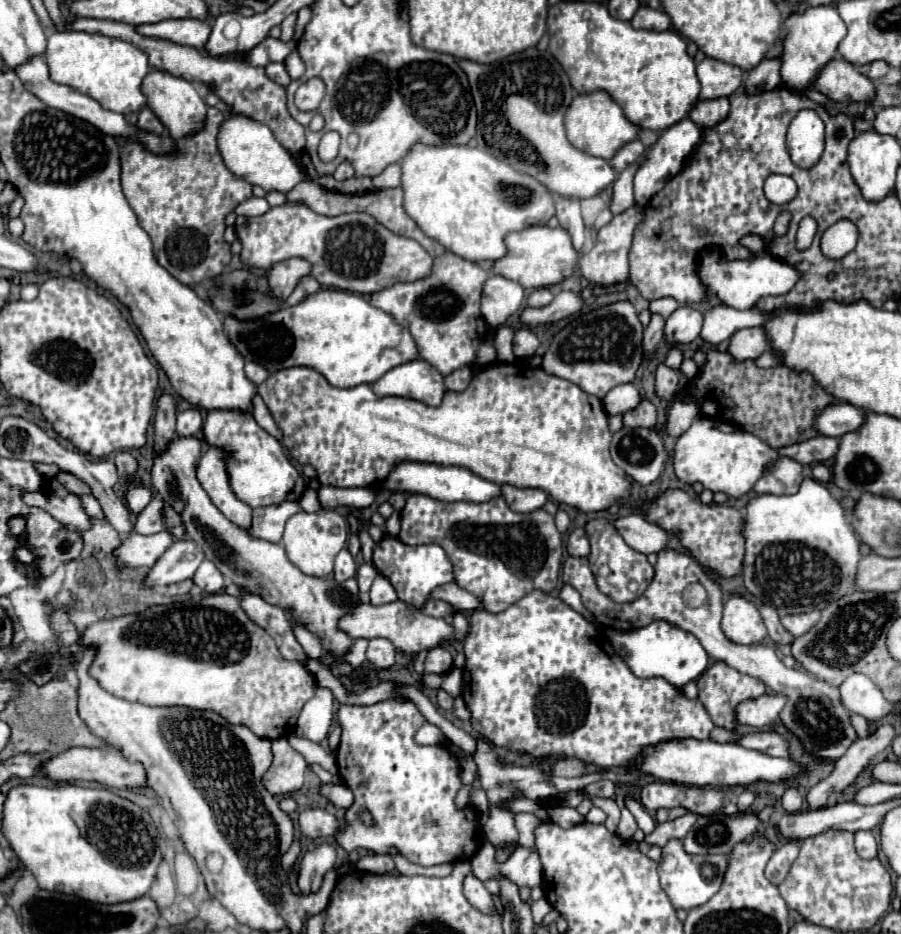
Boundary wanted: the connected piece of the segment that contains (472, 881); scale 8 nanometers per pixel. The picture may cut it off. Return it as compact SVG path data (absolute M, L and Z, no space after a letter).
M468 873L462 881L462 887L464 887L464 895L466 899L480 911L492 911L494 909L494 903L492 903L492 897L490 893L486 891L486 887L482 885L482 881L474 875L474 873Z

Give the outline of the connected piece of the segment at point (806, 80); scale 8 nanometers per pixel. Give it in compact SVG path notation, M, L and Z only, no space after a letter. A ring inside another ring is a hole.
M832 5L806 7L804 11L794 11L784 19L782 25L786 27L786 35L782 39L782 55L780 55L782 83L790 91L800 93L806 87L810 87L814 77L820 73L820 69L838 55L838 43L846 35L846 25Z

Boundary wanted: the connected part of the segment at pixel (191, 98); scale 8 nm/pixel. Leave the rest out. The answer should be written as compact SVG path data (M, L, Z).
M150 69L148 75L142 79L142 93L146 97L146 105L154 111L154 115L160 119L160 123L168 129L172 139L182 139L204 127L208 107L206 107L204 99L200 97L200 93L196 91L194 83L190 83L182 77L174 77L168 71Z

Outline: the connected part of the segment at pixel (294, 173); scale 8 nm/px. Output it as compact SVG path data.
M230 113L228 117L224 117L224 121L218 127L216 141L228 171L248 181L250 185L260 185L264 191L286 193L306 177L302 167L296 163L298 159L288 149L280 147L280 143L276 143L272 131L268 131L264 123L258 123L246 115Z

